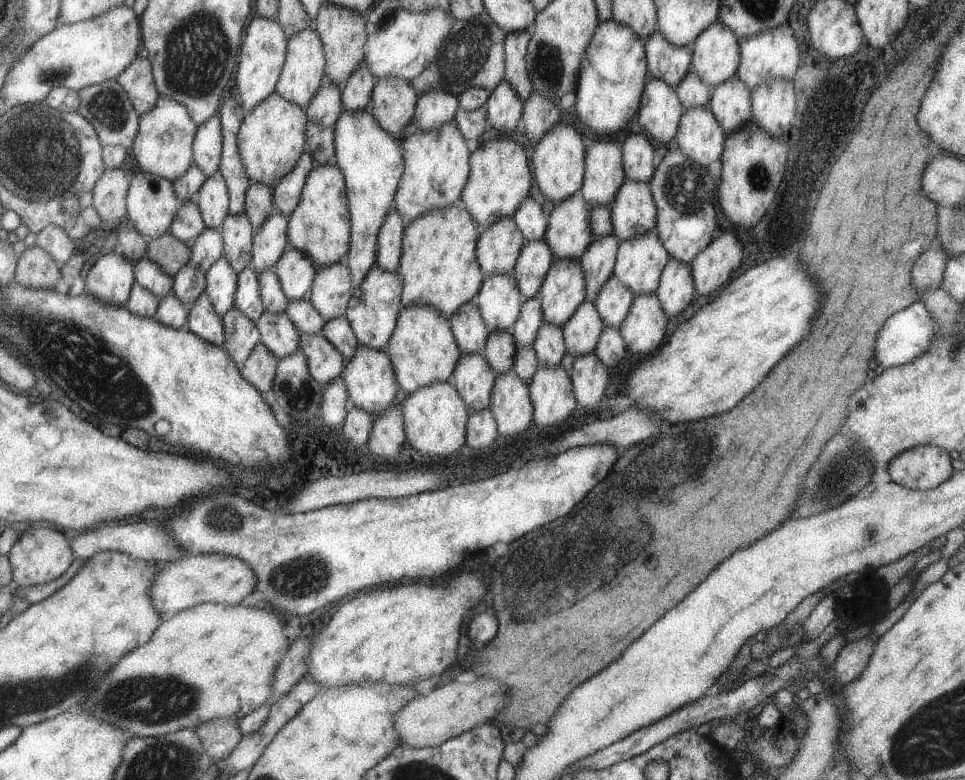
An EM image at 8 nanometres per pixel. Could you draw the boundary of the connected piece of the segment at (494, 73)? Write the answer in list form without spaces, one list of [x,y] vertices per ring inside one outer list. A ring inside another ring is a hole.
[[[485,9],[463,20],[454,19],[438,53],[431,57],[419,76],[410,80],[410,85],[417,94],[435,87],[445,89],[455,96],[469,87],[492,91],[504,74],[505,35],[506,32],[492,21]]]

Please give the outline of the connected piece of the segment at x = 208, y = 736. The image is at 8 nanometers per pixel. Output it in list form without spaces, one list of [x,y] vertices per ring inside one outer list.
[[[238,716],[229,719],[215,719],[202,722],[194,731],[201,739],[202,747],[214,760],[223,760],[241,740],[242,734],[237,728]]]

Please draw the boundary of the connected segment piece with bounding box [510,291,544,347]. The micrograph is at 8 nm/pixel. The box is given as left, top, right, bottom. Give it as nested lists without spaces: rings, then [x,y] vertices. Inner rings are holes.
[[[537,291],[531,298],[526,298],[521,304],[519,316],[512,324],[510,332],[516,346],[530,346],[534,341],[537,329],[541,326],[544,316],[540,307],[540,294]]]

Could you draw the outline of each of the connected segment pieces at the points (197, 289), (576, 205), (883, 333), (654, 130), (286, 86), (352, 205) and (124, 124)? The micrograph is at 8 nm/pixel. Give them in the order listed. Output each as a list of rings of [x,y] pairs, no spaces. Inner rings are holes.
[[[184,264],[172,276],[173,294],[183,303],[186,308],[190,308],[192,302],[204,290],[205,273],[191,264]]]
[[[577,191],[553,204],[543,239],[555,259],[577,259],[592,241],[591,206]]]
[[[915,301],[907,308],[894,312],[883,323],[876,334],[877,340],[875,340],[872,358],[883,369],[901,366],[926,350],[930,340],[934,337],[934,328],[934,321],[926,311],[923,302]]]
[[[649,76],[636,111],[638,124],[645,134],[659,142],[669,142],[676,133],[684,108],[672,86],[662,78]]]
[[[313,27],[304,28],[298,33],[292,34],[286,39],[285,58],[275,83],[274,91],[281,98],[304,109],[308,100],[313,98],[313,95],[317,92],[319,85],[325,82],[325,64],[322,42],[319,40],[319,35]]]
[[[369,107],[361,110],[348,111],[343,108],[334,124],[334,151],[336,165],[344,176],[346,197],[350,216],[350,237],[346,252],[346,265],[350,272],[352,288],[359,286],[364,274],[376,264],[377,233],[382,227],[386,214],[394,209],[394,192],[403,174],[404,160],[401,142],[383,130],[369,112]]]
[[[109,79],[78,90],[79,114],[91,123],[102,145],[121,145],[131,148],[138,129],[138,112],[133,108],[127,93],[116,79]]]

